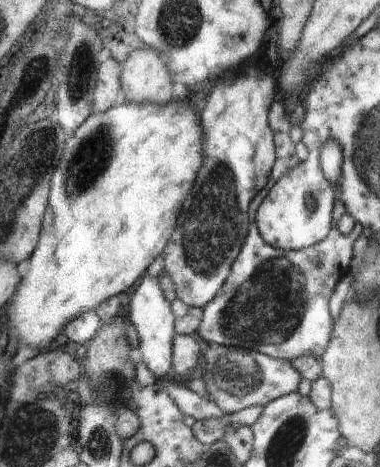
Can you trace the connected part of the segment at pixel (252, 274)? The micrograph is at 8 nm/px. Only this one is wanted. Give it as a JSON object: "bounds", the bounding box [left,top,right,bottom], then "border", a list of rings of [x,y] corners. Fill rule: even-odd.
{"bounds":[197,97,362,361],"border":[[[281,97],[276,98],[269,109],[269,127],[275,135],[275,164],[267,184],[250,202],[246,239],[224,285],[203,307],[203,318],[197,331],[210,345],[246,348],[289,361],[305,355],[320,359],[333,330],[328,301],[336,289],[336,281],[348,271],[353,260],[354,241],[362,233],[362,227],[352,229],[348,234],[336,229],[339,219],[347,213],[339,201],[333,209],[334,229],[330,229],[329,235],[316,245],[301,250],[283,250],[262,239],[255,222],[256,210],[279,178],[300,163],[294,149],[296,144],[289,136],[293,126],[284,113],[283,102]]]}

